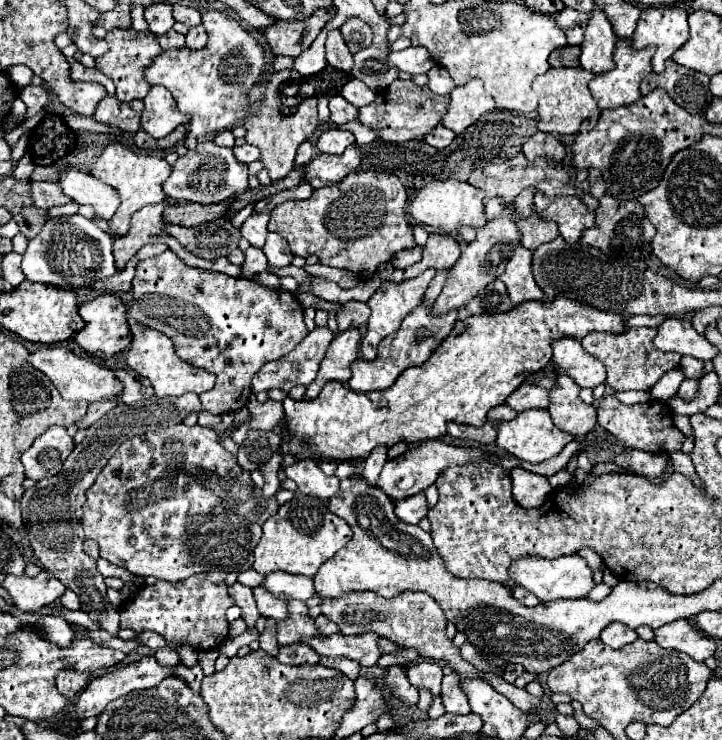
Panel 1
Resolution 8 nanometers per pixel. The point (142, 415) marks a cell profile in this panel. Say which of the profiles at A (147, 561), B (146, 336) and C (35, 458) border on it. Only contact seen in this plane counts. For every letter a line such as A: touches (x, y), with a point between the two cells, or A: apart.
A: touches (106, 463)
B: touches (176, 396)
C: touches (61, 467)

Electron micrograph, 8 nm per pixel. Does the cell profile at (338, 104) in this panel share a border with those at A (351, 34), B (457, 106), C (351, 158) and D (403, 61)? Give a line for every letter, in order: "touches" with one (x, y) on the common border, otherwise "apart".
A: apart
B: apart
C: apart
D: apart

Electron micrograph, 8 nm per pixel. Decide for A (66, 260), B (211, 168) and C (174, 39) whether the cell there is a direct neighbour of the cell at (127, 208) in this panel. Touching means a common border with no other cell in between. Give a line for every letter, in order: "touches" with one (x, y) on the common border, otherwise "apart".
A: touches (109, 231)
B: touches (164, 181)
C: apart

